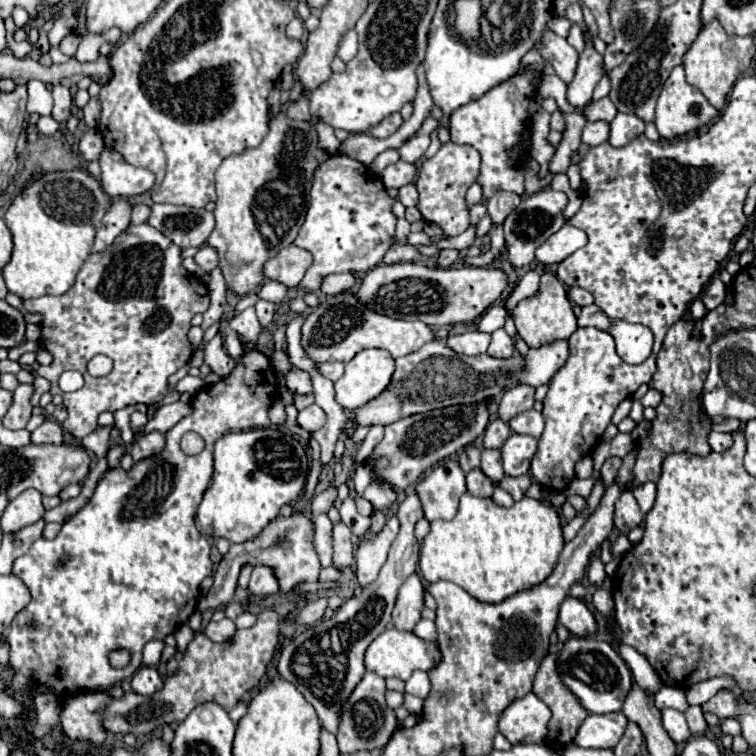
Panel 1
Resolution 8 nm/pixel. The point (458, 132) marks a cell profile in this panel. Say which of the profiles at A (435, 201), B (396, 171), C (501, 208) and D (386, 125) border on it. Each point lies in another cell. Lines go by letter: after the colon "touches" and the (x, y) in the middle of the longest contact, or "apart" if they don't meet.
A: touches (475, 149)
B: apart
C: touches (504, 190)
D: apart

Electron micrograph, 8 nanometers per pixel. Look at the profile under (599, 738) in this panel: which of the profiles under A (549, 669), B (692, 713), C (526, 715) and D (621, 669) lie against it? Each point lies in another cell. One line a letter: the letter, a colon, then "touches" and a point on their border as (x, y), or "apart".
A: touches (579, 726)
B: apart
C: apart
D: touches (604, 713)

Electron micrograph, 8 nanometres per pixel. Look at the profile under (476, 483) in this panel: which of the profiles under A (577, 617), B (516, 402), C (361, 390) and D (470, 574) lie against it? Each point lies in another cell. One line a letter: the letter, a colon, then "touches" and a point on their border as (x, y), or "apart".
A: apart
B: apart
C: apart
D: touches (478, 495)

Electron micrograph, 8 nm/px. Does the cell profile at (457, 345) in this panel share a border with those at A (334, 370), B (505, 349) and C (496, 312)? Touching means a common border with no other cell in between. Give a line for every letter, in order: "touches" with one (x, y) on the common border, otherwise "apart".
A: apart
B: touches (489, 343)
C: touches (482, 331)

